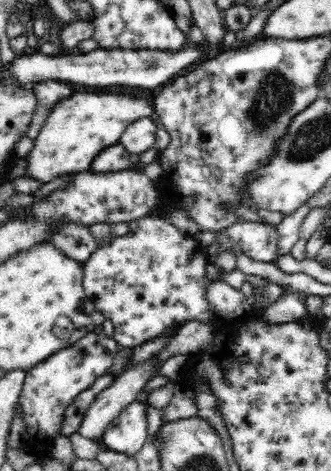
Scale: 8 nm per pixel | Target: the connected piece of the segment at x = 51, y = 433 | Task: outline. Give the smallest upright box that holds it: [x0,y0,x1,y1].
[19,329,120,455]

